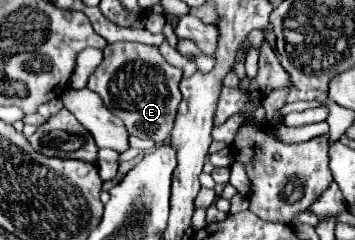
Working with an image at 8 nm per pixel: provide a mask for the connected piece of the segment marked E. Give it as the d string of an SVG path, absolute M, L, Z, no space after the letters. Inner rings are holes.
M113 43L105 47L105 57L89 77L87 87L103 99L105 107L125 123L131 135L147 137L161 145L169 139L177 105L181 101L181 79L183 71L169 65L159 47L143 43Z

